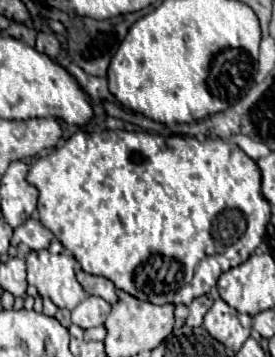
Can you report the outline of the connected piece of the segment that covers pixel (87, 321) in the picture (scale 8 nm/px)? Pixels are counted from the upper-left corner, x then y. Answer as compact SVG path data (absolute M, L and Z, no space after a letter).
M87 296L73 312L71 312L71 320L75 326L87 330L93 326L101 326L107 318L111 310L111 304L107 304L103 298L99 296Z

